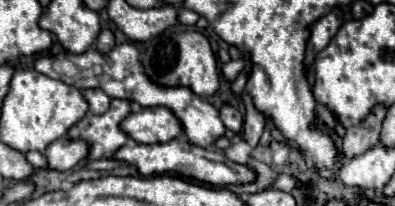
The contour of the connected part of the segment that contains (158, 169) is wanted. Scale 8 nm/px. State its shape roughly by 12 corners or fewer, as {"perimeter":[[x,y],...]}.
{"perimeter":[[175,138],[123,146],[117,160],[143,176],[181,174],[213,186],[253,184],[223,152]]}

